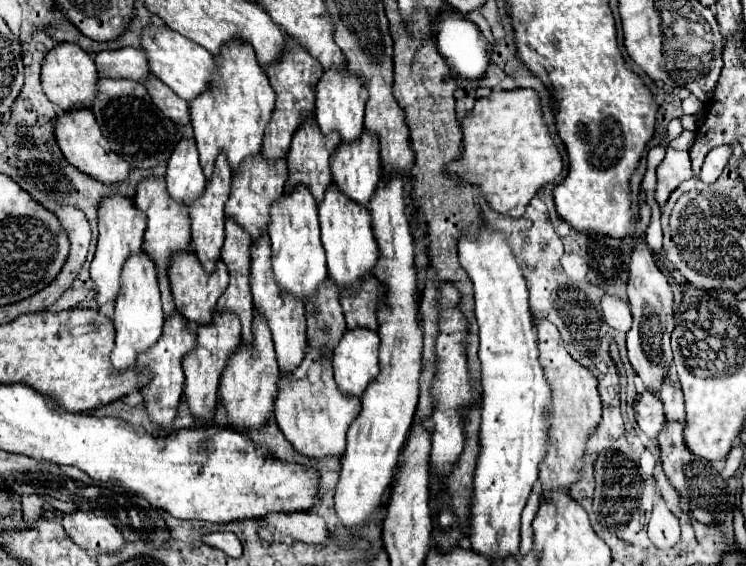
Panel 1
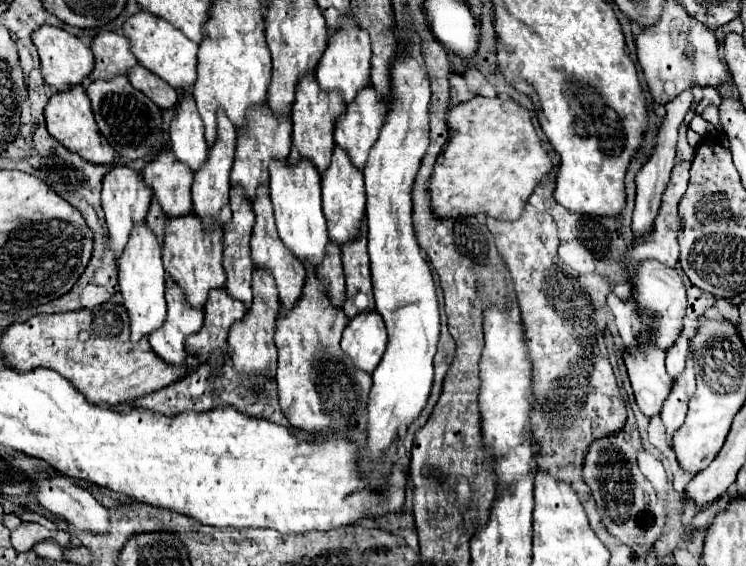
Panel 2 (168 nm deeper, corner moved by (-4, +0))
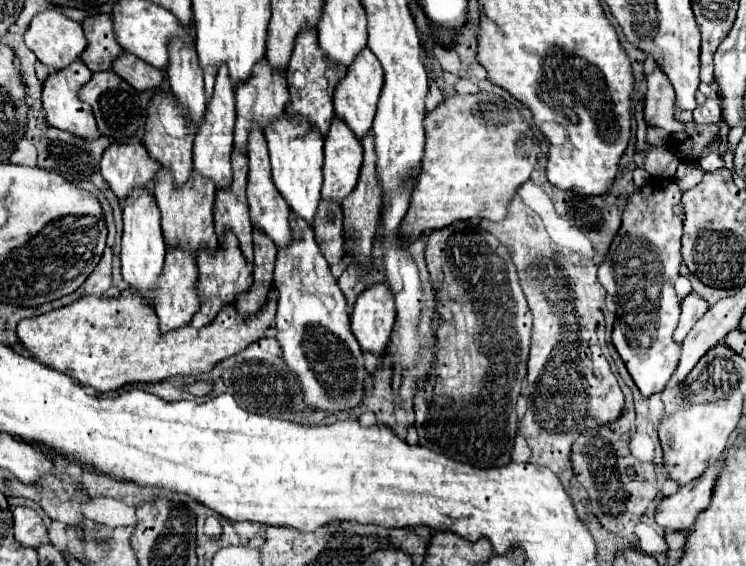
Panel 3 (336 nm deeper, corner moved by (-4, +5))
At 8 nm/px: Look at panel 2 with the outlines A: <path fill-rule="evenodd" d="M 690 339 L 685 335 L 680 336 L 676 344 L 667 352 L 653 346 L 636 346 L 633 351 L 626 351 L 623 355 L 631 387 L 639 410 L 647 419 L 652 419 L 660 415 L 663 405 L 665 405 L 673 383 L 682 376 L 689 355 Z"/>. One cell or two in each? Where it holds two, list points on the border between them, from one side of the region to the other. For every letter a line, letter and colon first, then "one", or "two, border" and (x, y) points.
A: two, border (665, 352), (664, 367), (672, 383)

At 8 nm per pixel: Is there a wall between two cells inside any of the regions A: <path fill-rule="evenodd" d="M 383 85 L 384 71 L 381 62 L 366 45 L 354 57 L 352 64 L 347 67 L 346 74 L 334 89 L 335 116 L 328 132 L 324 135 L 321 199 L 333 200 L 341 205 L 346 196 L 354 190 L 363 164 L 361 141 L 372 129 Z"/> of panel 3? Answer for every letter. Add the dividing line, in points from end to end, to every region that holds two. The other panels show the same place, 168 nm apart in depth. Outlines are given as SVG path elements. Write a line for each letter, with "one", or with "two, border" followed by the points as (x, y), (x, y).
A: two, border (335, 115), (349, 127), (361, 140)

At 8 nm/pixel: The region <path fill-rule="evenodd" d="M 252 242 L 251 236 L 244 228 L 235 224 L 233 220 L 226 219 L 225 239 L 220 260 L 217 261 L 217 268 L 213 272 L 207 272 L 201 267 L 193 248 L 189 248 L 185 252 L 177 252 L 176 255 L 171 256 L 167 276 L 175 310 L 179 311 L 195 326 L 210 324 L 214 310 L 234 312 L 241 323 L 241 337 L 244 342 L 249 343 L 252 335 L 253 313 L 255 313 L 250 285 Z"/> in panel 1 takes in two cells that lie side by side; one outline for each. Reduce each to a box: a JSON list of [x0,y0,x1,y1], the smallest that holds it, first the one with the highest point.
[[216,219,255,342],[167,248,229,326]]

